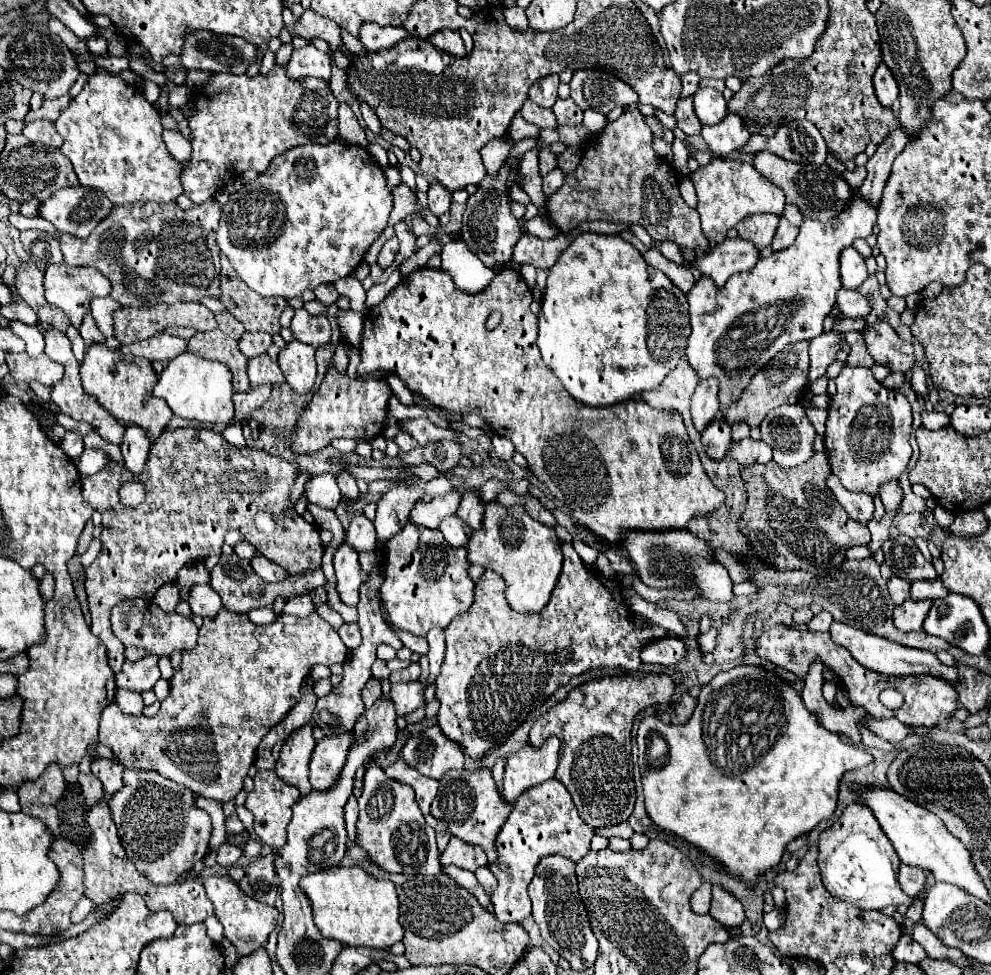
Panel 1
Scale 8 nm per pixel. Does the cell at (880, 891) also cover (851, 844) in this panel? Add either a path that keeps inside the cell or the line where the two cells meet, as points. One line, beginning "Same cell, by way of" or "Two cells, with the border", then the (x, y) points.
Same cell, by way of (870, 867)

